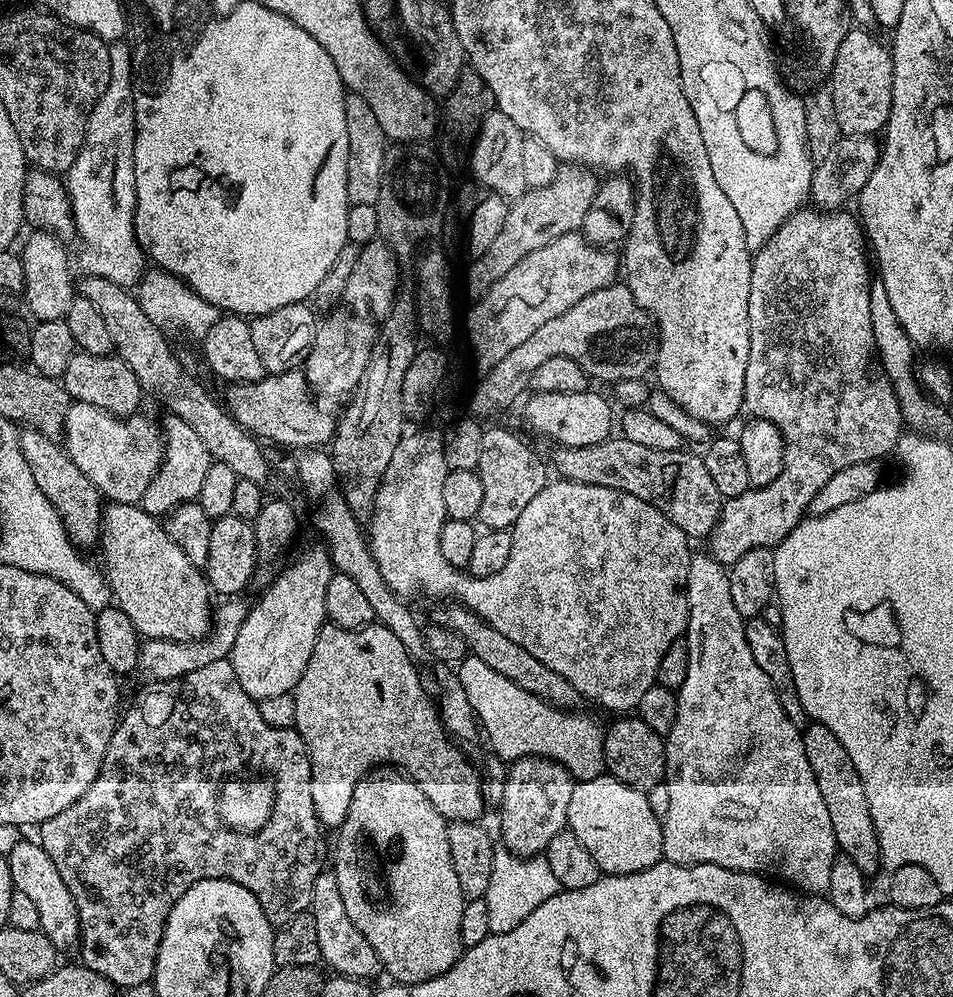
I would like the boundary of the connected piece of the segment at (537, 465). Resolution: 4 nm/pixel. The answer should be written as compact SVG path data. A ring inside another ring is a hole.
M485 427L482 434L482 458L478 469L482 478L482 510L478 517L485 529L510 530L514 522L526 510L527 504L538 494L538 490L550 483L550 472L540 456L520 436L508 428ZM548 472L549 476L548 476Z

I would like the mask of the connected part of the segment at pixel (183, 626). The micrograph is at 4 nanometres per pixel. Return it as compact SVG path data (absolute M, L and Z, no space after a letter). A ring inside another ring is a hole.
M109 503L100 521L98 548L104 551L104 572L112 587L111 599L122 609L141 637L149 640L203 640L212 626L214 596L208 586L208 577L182 554L174 538L166 534L163 523L145 512L139 504Z

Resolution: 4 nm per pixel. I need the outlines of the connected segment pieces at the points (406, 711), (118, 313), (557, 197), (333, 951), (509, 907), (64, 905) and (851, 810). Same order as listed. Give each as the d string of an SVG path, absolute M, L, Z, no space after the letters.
M373 622L358 630L346 630L330 623L325 623L324 627L321 628L318 638L314 642L314 654L310 654L310 662L306 662L306 670L302 670L302 678L296 683L294 689L296 698L294 710L296 711L295 729L306 746L308 761L312 767L314 810L325 829L339 829L340 823L346 818L346 810L350 810L350 802L354 798L354 790L358 786L358 782L368 775L369 772L379 769L381 766L391 766L393 769L399 770L404 775L409 776L422 790L422 794L426 794L426 798L430 798L430 802L434 802L434 810L438 810L438 814L442 814L445 820L451 822L453 820L479 821L481 819L480 815L484 812L484 804L486 805L486 784L482 779L481 769L479 772L464 757L464 752L460 749L463 747L448 735L443 722L440 720L440 710L437 701L433 697L432 700L428 697L428 692L424 689L424 680L420 677L419 670L412 664L415 664L414 658L408 653L406 646L402 646L402 642L398 642L398 638L394 638L391 630L382 623Z
M85 275L83 279L84 281L81 284L79 281L78 284L79 295L90 298L90 302L94 302L94 307L102 314L112 339L115 355L119 356L122 362L126 362L126 366L130 366L130 370L134 370L134 378L138 378L141 389L145 393L153 392L168 407L167 411L171 415L182 418L182 422L189 424L193 428L194 434L198 434L198 438L202 438L202 443L206 445L206 450L211 454L215 463L230 466L230 470L234 470L237 480L254 482L259 488L267 489L269 487L268 483L272 480L272 468L268 465L268 460L264 457L263 450L260 449L262 447L261 441L253 436L252 433L245 432L244 427L222 407L221 401L217 397L216 401L180 365L180 360L176 357L175 350L168 345L168 340L164 337L167 336L165 329L160 328L154 322L150 322L150 318L146 318L146 310L142 310L142 306L129 289L97 276Z
M567 163L557 167L554 181L549 185L525 191L509 205L502 228L498 230L494 242L490 242L487 250L470 262L472 264L466 272L469 290L474 296L487 292L494 282L512 270L527 254L546 246L562 234L579 231L584 225L586 213L598 188L599 179L591 169Z
M325 870L314 878L314 894L310 909L314 918L314 926L318 930L318 950L321 961L332 967L333 973L341 976L354 976L357 980L371 981L372 976L381 975L382 969L378 954L374 954L374 946L362 938L362 930L350 922L346 915L346 905L342 903L342 893L338 891L338 878L335 871Z
M497 846L494 850L494 870L490 870L490 886L483 899L486 902L486 910L490 910L490 930L493 934L514 930L514 926L526 922L526 918L530 918L530 914L534 914L534 910L538 910L542 902L546 902L546 898L554 898L554 894L561 890L558 878L554 878L550 870L550 862L546 862L543 855L525 858L516 856L506 847Z
M21 838L14 846L14 850L7 852L10 878L15 891L28 895L38 909L38 922L40 931L50 938L57 953L75 953L80 947L80 919L78 906L74 906L74 894L62 882L62 874L58 874L54 862L50 862L50 854L35 839Z
M809 723L803 729L802 735L806 746L806 758L810 761L810 770L814 770L818 790L822 790L822 798L826 801L830 826L834 826L837 849L843 855L849 856L855 866L864 872L865 877L872 878L876 871L881 871L881 851L878 830L874 828L874 818L870 818L870 802L866 802L862 778L858 778L858 770L854 770L850 754L846 754L842 742L838 740L836 733L829 730L827 724Z

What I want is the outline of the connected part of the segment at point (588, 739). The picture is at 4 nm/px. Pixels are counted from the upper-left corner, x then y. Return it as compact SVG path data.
M471 654L464 657L458 665L458 675L466 698L476 712L479 727L488 735L488 744L501 761L521 760L523 756L544 756L556 760L572 775L573 780L589 780L605 775L604 766L604 728L596 725L580 710L565 710L547 704L542 698L514 686L510 678L502 678L478 662Z

